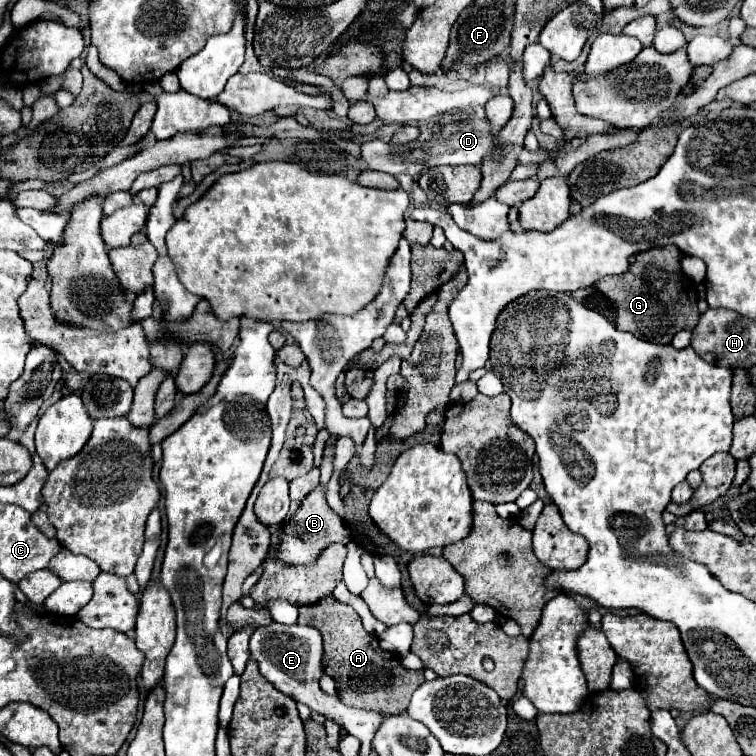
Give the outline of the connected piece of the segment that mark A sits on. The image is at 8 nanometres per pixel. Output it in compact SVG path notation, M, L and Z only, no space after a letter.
M333 595L321 599L321 603L299 607L297 623L311 625L323 635L323 671L337 681L339 699L349 707L371 707L397 715L407 709L413 691L425 681L423 671L407 671L401 667L399 655L379 649L377 637L363 629L361 617L355 613L355 609L339 603Z

